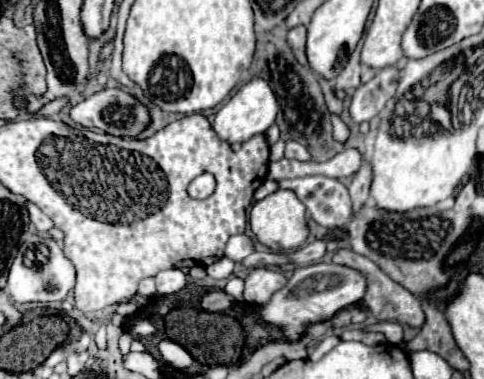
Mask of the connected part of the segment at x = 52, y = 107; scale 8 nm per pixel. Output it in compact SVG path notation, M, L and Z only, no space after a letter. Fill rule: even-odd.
M60 97L60 99L56 99L56 101L46 103L36 115L54 115L54 113L58 113L62 107L66 107L66 105L68 105L68 97Z

